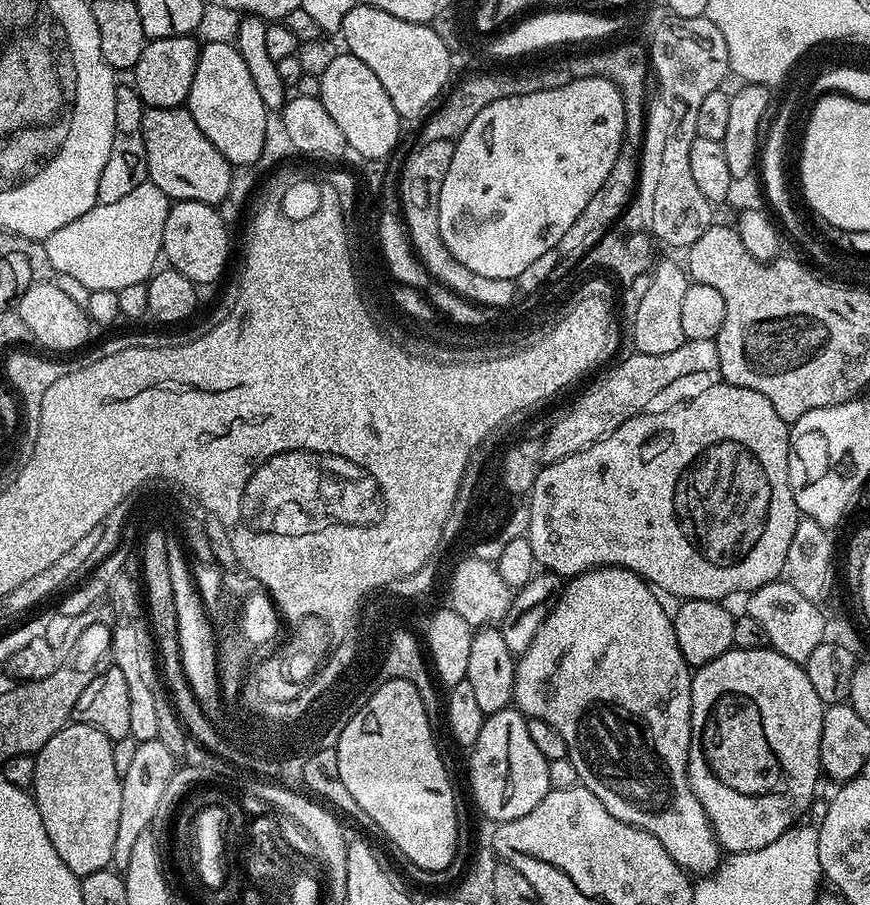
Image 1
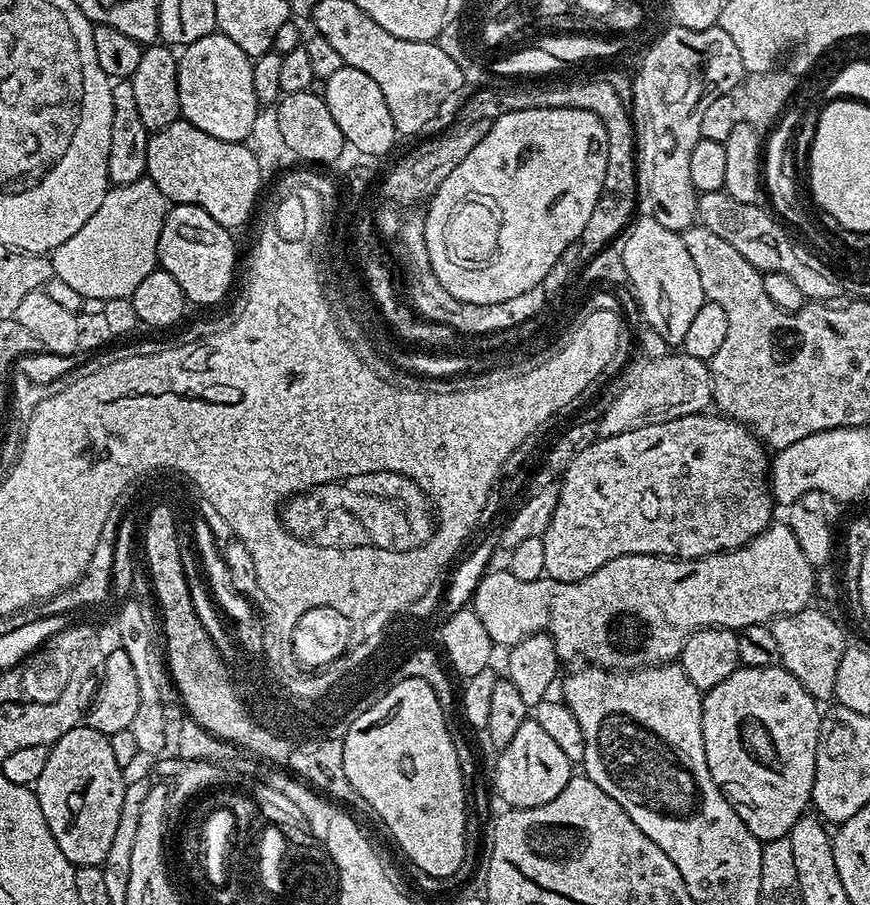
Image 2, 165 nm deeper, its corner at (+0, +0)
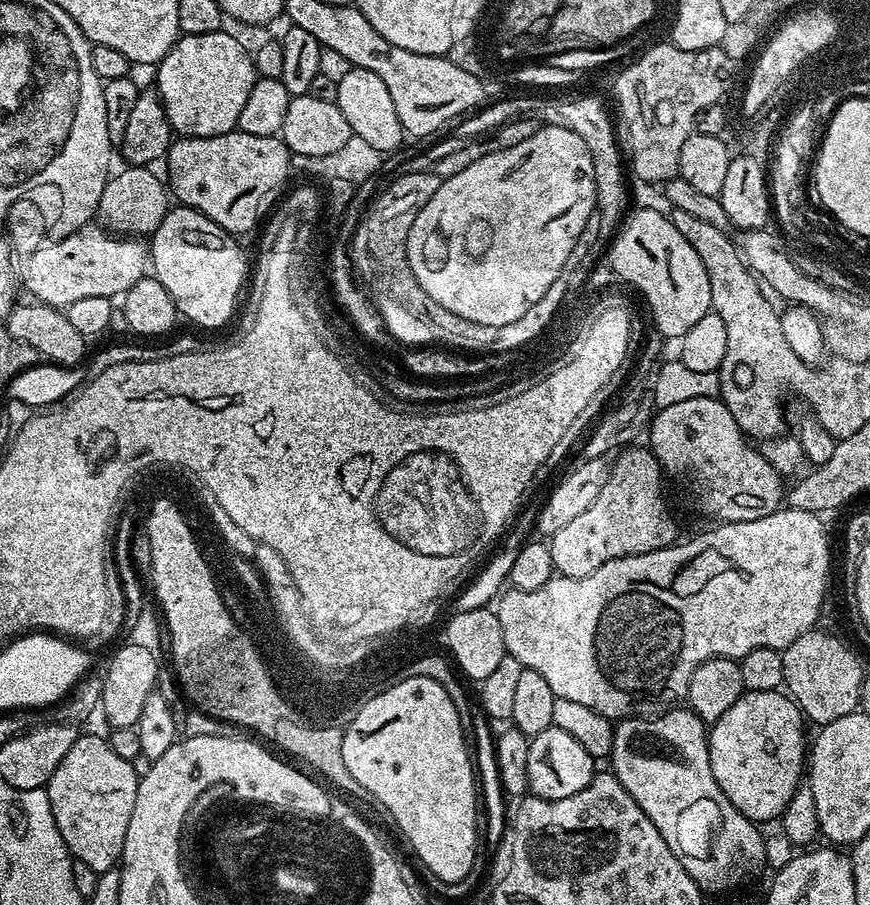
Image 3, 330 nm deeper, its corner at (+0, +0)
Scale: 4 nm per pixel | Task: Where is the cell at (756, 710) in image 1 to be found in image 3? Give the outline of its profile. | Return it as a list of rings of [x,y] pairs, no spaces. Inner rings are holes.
[[[783,691],[749,692],[722,714],[711,725],[708,732],[708,753],[710,754],[710,770],[714,770],[714,778],[730,801],[743,816],[753,822],[772,820],[781,815],[794,798],[796,789],[801,787],[800,775],[806,772],[806,748],[804,752],[804,724],[806,716],[799,703],[791,695]]]

